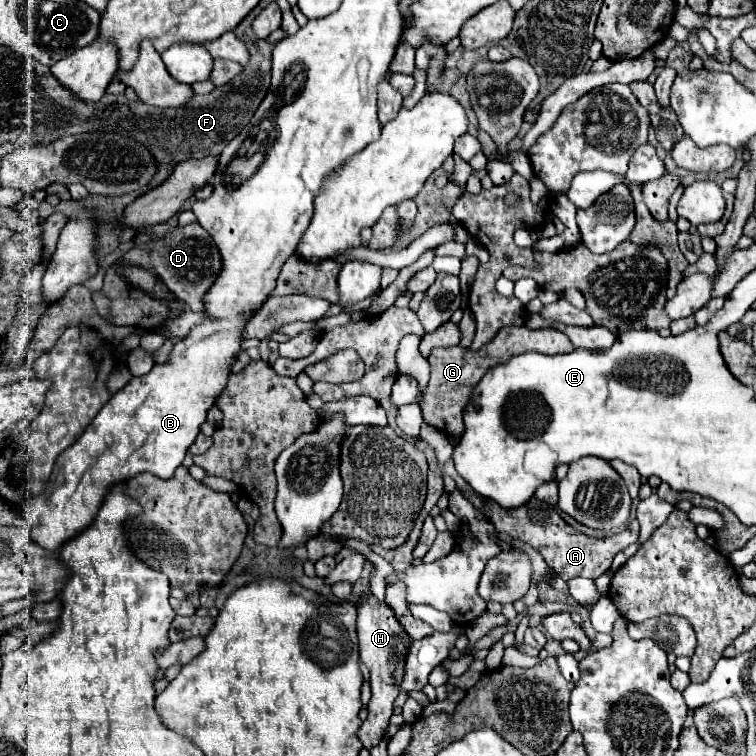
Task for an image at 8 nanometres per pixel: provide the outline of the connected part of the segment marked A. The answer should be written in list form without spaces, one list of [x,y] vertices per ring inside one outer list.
[[[530,499],[526,505],[522,505],[518,509],[502,509],[498,503],[488,501],[486,515],[492,519],[498,533],[506,533],[510,537],[522,539],[522,541],[530,543],[532,547],[536,547],[542,553],[542,557],[546,559],[548,567],[556,575],[560,575],[564,581],[574,579],[574,577],[590,577],[590,579],[600,577],[602,573],[606,573],[610,569],[616,553],[624,551],[628,545],[638,541],[638,533],[630,531],[630,529],[624,529],[624,531],[604,537],[604,539],[588,537],[588,535],[576,531],[574,527],[570,527],[556,513],[556,509],[552,509],[546,503],[540,503],[536,499]]]

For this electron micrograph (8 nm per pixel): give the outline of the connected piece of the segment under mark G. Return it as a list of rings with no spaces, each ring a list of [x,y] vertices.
[[[504,327],[502,331],[496,333],[496,337],[486,343],[480,349],[470,349],[470,347],[438,347],[430,353],[428,361],[430,361],[430,383],[426,387],[426,391],[422,393],[422,413],[424,413],[424,421],[428,425],[432,425],[434,429],[442,431],[444,435],[450,437],[462,437],[464,433],[464,421],[462,421],[462,413],[472,397],[474,387],[478,385],[478,381],[486,375],[488,369],[506,363],[512,355],[520,355],[524,351],[538,351],[538,353],[546,353],[546,355],[560,355],[560,353],[572,353],[574,347],[570,343],[570,339],[556,331],[556,329],[528,329],[528,327]]]

